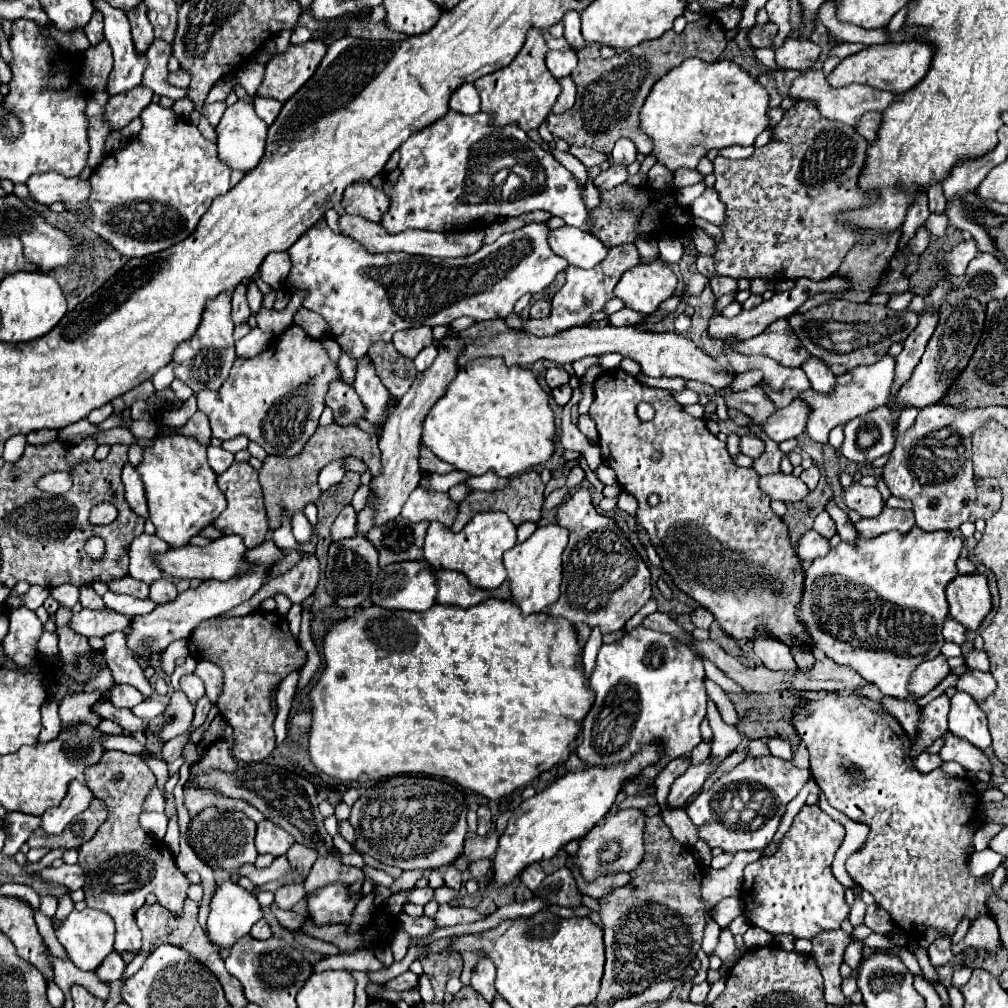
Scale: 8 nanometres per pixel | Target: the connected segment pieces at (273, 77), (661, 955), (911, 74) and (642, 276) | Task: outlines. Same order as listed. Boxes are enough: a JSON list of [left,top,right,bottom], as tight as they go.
[[258,40,328,102],[598,816,706,1002],[828,40,934,96],[614,260,676,316]]

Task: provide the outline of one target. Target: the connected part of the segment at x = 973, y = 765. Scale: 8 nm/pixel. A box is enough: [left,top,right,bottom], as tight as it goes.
[940,732,992,774]

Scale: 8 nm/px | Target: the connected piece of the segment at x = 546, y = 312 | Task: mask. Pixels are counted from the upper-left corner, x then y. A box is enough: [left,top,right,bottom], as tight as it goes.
[530,298,550,318]

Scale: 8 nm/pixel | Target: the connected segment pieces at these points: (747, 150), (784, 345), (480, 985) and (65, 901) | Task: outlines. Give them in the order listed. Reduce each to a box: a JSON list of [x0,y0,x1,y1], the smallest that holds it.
[[719,145,755,159],[734,318,810,368],[470,960,496,1002],[54,894,74,928]]

